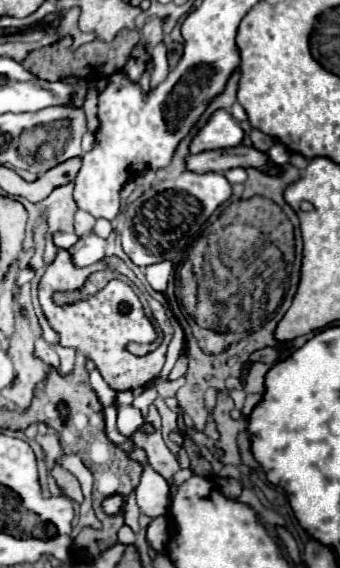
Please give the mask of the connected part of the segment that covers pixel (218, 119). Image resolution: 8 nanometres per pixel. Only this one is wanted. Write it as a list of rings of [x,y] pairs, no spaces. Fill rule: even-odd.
[[[216,110],[210,120],[198,130],[198,134],[190,142],[190,154],[198,154],[204,150],[218,150],[218,148],[232,148],[238,146],[244,138],[242,128],[228,110]]]

